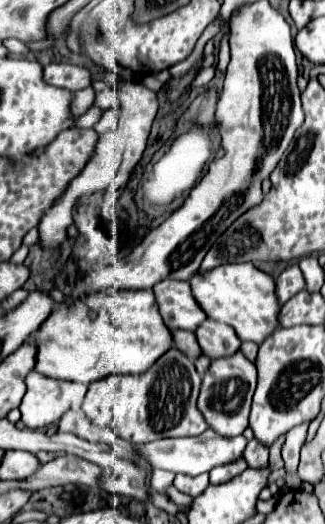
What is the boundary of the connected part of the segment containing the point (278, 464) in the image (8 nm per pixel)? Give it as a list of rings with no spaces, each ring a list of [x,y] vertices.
[[[280,435],[280,439],[274,441],[274,445],[270,447],[270,457],[272,457],[272,463],[274,463],[274,469],[282,469],[282,459],[280,459],[280,449],[284,445],[284,435]]]

